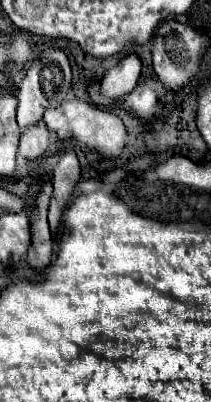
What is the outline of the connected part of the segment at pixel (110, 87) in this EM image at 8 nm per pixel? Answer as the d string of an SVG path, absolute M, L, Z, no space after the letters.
M136 53L122 57L102 79L102 93L106 97L122 97L130 93L142 73L142 61Z

